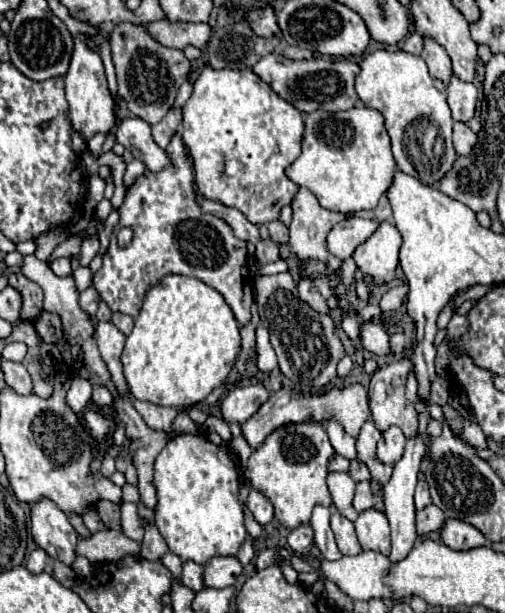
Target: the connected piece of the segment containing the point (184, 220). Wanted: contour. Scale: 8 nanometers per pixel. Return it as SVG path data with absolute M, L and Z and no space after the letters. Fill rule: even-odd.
M174 134L166 152L172 158L172 166L162 172L144 172L128 188L124 204L118 210L120 222L110 236L102 268L94 274L94 286L112 312L138 316L146 292L166 274L192 276L218 290L232 308L238 324L246 326L250 324L250 306L254 302L252 274L246 266L246 242L236 238L224 220L202 214L194 194L192 162L180 134ZM124 226L134 230L134 238L126 248L116 242L116 234Z

